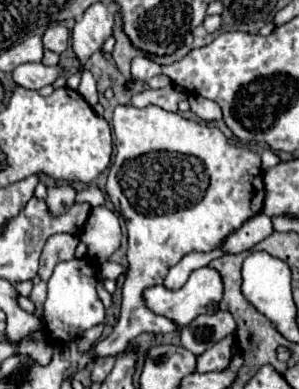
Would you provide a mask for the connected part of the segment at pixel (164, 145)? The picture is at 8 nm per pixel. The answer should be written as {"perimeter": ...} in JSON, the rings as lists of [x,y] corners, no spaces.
{"perimeter":[[[118,105],[114,109],[114,133],[116,133],[116,159],[110,167],[106,191],[116,207],[120,207],[122,217],[128,227],[128,273],[122,287],[122,315],[114,331],[92,347],[96,357],[118,355],[128,347],[128,343],[140,333],[170,333],[178,327],[170,319],[156,315],[146,307],[144,291],[152,285],[164,281],[170,267],[174,267],[188,253],[210,253],[216,249],[230,233],[240,229],[248,219],[258,215],[264,205],[264,169],[262,159],[256,151],[230,145],[226,135],[218,127],[208,127],[204,123],[182,117],[180,113],[168,113],[160,107],[132,107]]]}

